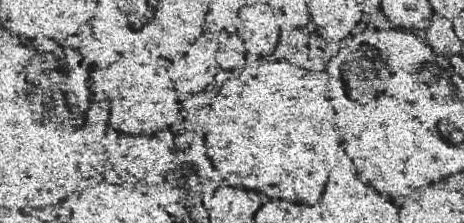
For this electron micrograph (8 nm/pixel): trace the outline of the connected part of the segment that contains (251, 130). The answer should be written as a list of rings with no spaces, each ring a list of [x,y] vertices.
[[[270,60],[230,78],[220,92],[204,116],[203,132],[208,154],[222,178],[232,186],[264,192],[270,198],[286,202],[318,200],[342,150],[330,96],[320,80],[286,60]]]

